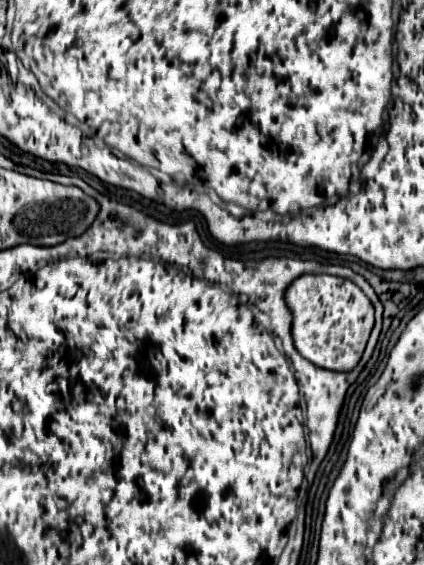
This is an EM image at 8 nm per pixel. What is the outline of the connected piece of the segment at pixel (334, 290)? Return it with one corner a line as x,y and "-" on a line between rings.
328,274
300,276
286,290
286,302
294,314
294,346
304,358
336,372
350,372
360,362
374,326
374,306
354,282

